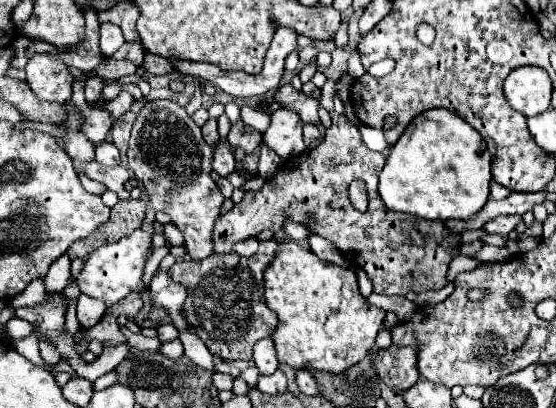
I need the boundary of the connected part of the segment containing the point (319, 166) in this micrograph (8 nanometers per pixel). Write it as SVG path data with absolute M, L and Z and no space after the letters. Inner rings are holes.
M331 111L331 121L331 127L315 149L283 161L259 191L247 191L241 203L217 219L213 253L233 253L237 241L255 237L263 229L279 231L285 217L297 223L309 223L307 215L311 213L315 217L315 221L309 223L311 231L335 243L347 261L357 263L369 275L375 293L407 295L409 291L423 293L445 287L445 271L449 261L459 253L461 237L449 233L441 221L425 221L387 209L377 193L377 175L385 165L385 157L369 151L357 127L347 119L339 119L335 111ZM353 179L367 183L369 209L365 213L353 209L349 201L347 189Z

